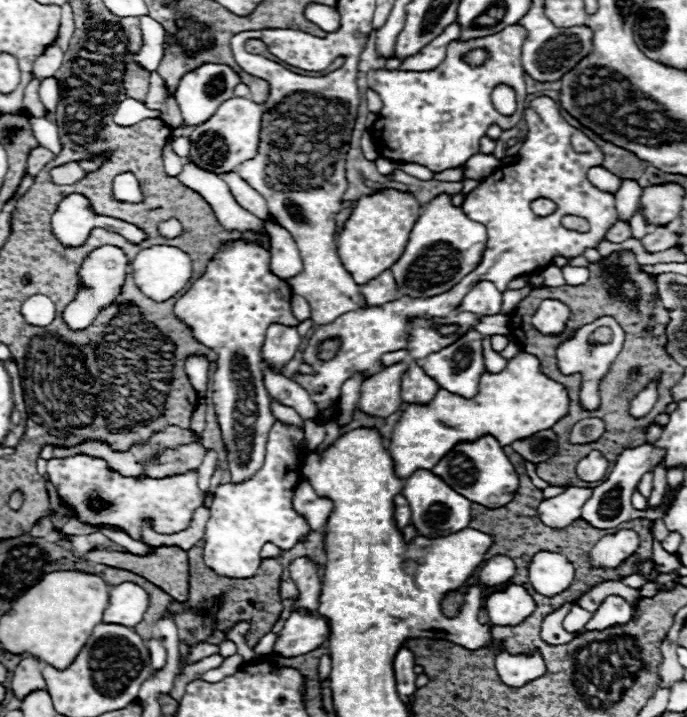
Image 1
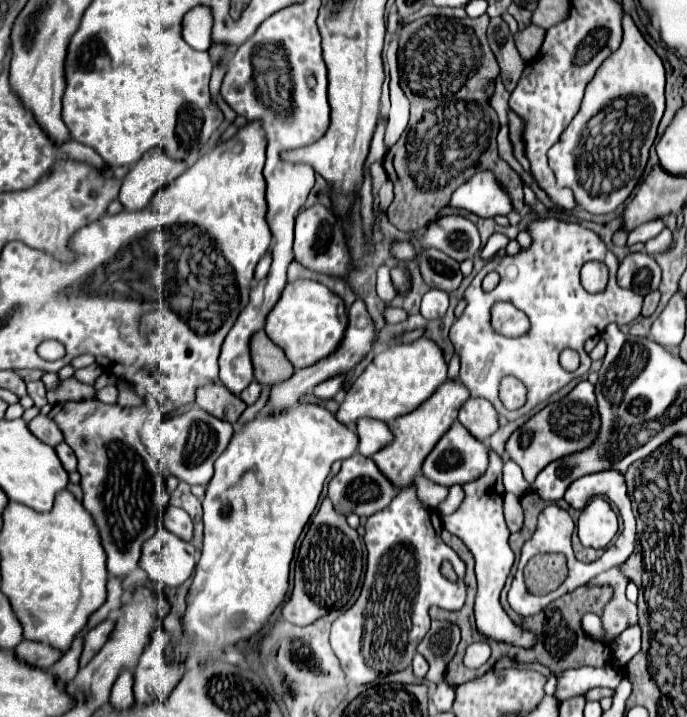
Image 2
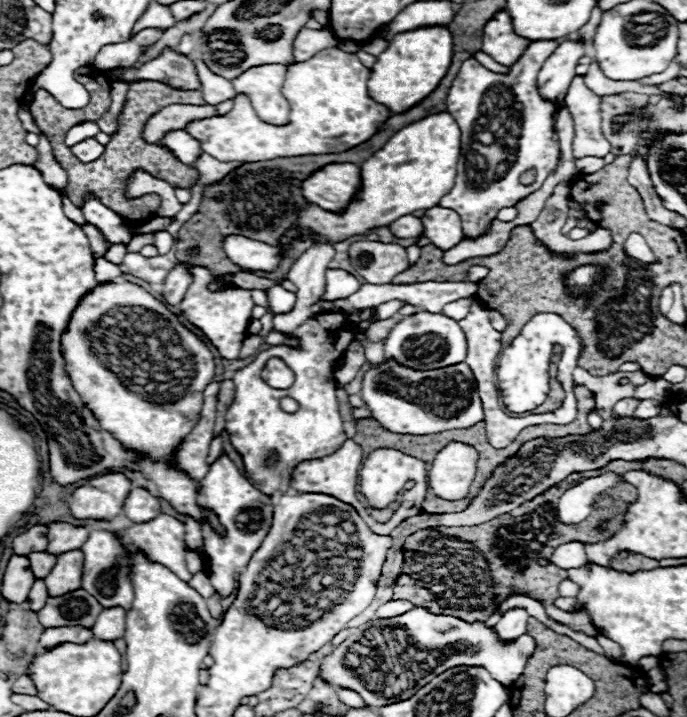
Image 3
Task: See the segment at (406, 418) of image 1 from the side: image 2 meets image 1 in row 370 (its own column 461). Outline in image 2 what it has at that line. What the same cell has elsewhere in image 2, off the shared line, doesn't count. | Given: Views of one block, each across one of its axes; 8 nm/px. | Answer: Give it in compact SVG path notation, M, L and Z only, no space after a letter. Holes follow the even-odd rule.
M488 448L488 454L490 454L490 458L488 458L488 468L486 468L484 476L468 482L468 484L462 484L464 500L454 514L442 518L442 526L450 534L458 536L474 556L477 579L474 615L478 630L484 636L494 638L498 642L508 642L514 646L530 648L532 644L536 644L536 636L532 632L524 632L522 628L518 628L510 620L510 616L504 612L504 608L500 606L500 590L504 588L504 582L510 574L510 568L514 562L514 552L508 546L510 532L508 532L504 516L502 516L502 498L506 492L504 484L502 484L504 460L492 448Z

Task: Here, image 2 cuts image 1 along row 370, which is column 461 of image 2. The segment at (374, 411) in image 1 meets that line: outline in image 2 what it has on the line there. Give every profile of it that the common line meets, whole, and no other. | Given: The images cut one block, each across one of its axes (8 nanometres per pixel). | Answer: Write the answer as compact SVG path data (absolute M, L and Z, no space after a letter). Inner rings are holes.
M446 380L424 404L420 404L420 408L412 410L412 414L404 414L400 418L396 418L388 424L392 428L394 440L390 444L386 444L380 452L376 452L372 458L376 460L376 464L384 472L384 476L388 476L392 480L394 486L404 488L412 482L412 478L420 472L424 458L436 446L436 442L442 438L442 434L448 430L448 426L452 426L452 422L458 416L460 406L468 398L470 398L470 392L468 392L468 388L464 388L464 384L460 380Z

